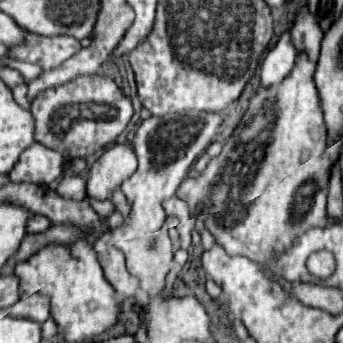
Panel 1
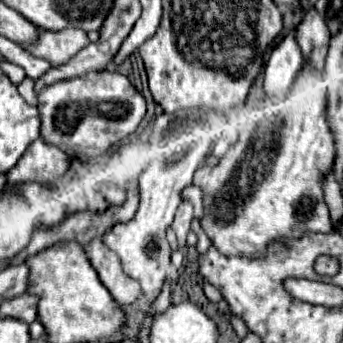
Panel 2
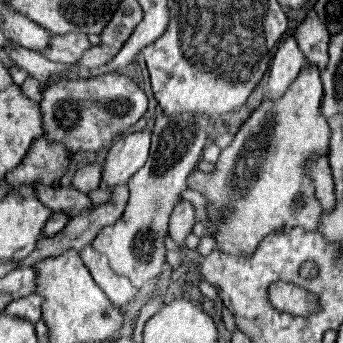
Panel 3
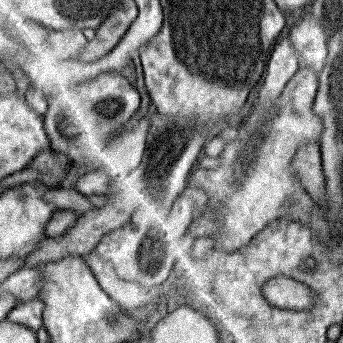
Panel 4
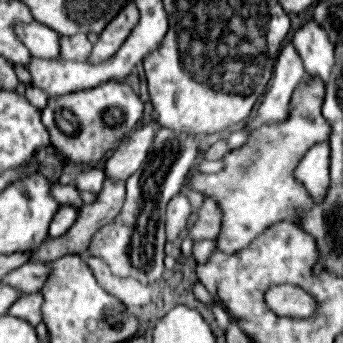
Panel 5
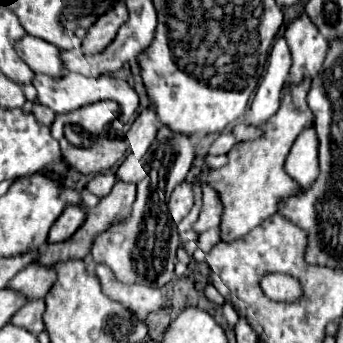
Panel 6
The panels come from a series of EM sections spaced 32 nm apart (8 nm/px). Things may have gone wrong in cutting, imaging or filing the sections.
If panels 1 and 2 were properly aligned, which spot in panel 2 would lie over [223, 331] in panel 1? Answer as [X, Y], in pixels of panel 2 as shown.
[224, 334]

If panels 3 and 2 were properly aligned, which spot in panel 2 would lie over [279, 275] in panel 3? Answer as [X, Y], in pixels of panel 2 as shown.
[293, 271]

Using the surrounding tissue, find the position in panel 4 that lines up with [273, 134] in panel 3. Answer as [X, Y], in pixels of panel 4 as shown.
[271, 129]

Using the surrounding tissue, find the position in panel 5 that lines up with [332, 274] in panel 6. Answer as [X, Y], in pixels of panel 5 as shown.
[340, 285]

